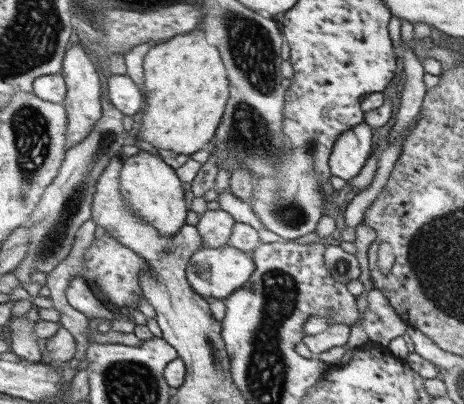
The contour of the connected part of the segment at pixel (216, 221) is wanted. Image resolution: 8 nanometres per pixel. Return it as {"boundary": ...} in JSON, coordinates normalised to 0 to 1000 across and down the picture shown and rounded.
{"boundary":[[[446,520],[431,535],[422,564],[438,584],[440,609],[483,609],[494,599],[504,562],[504,537],[485,520]]]}

